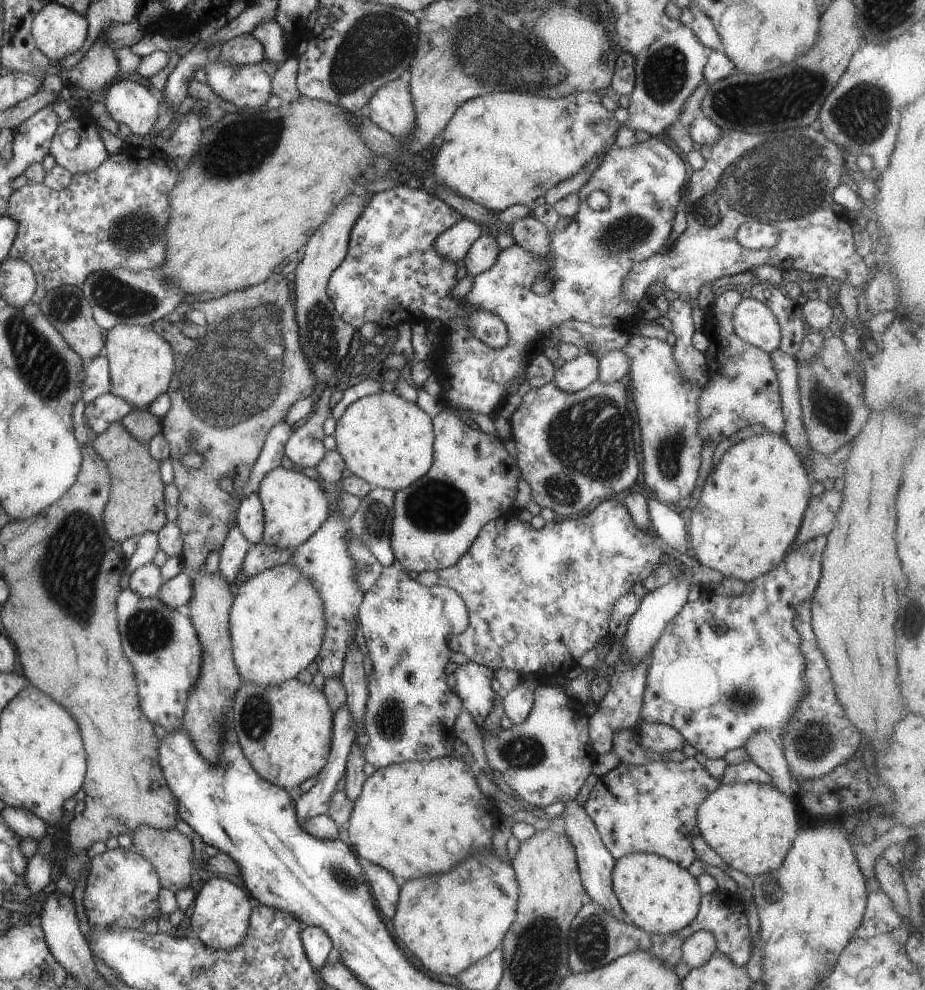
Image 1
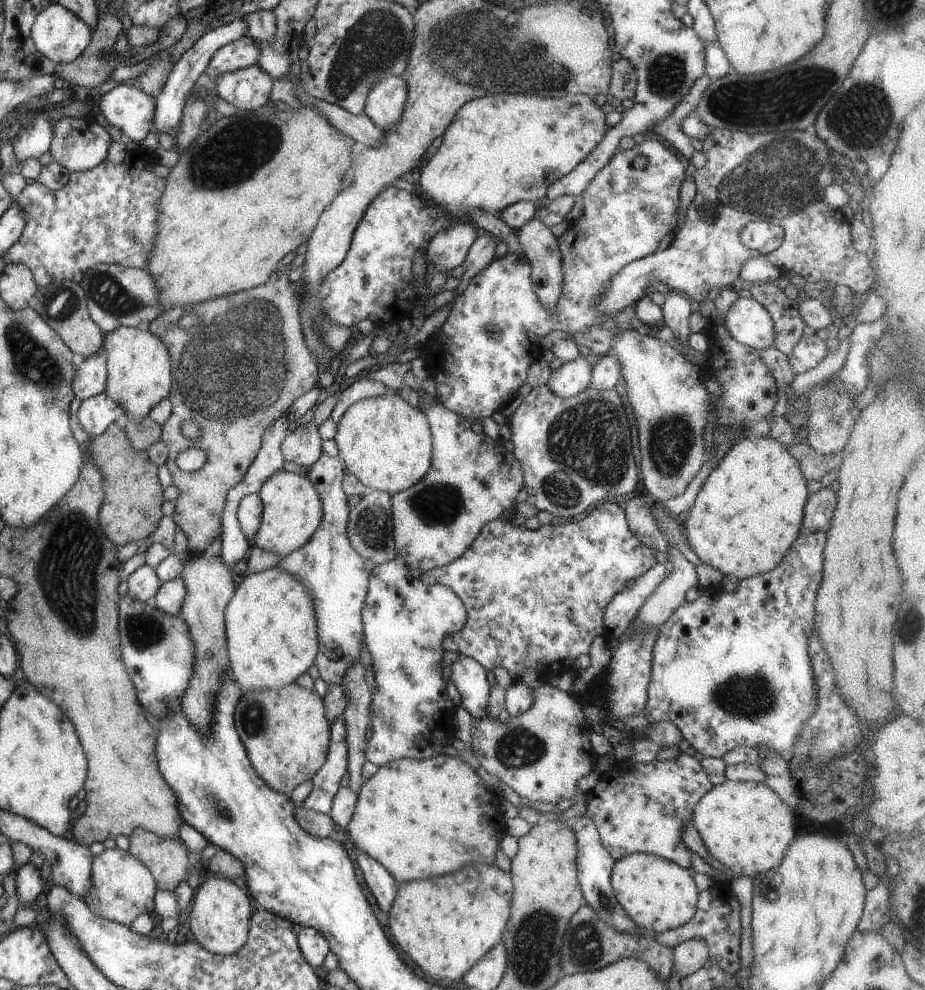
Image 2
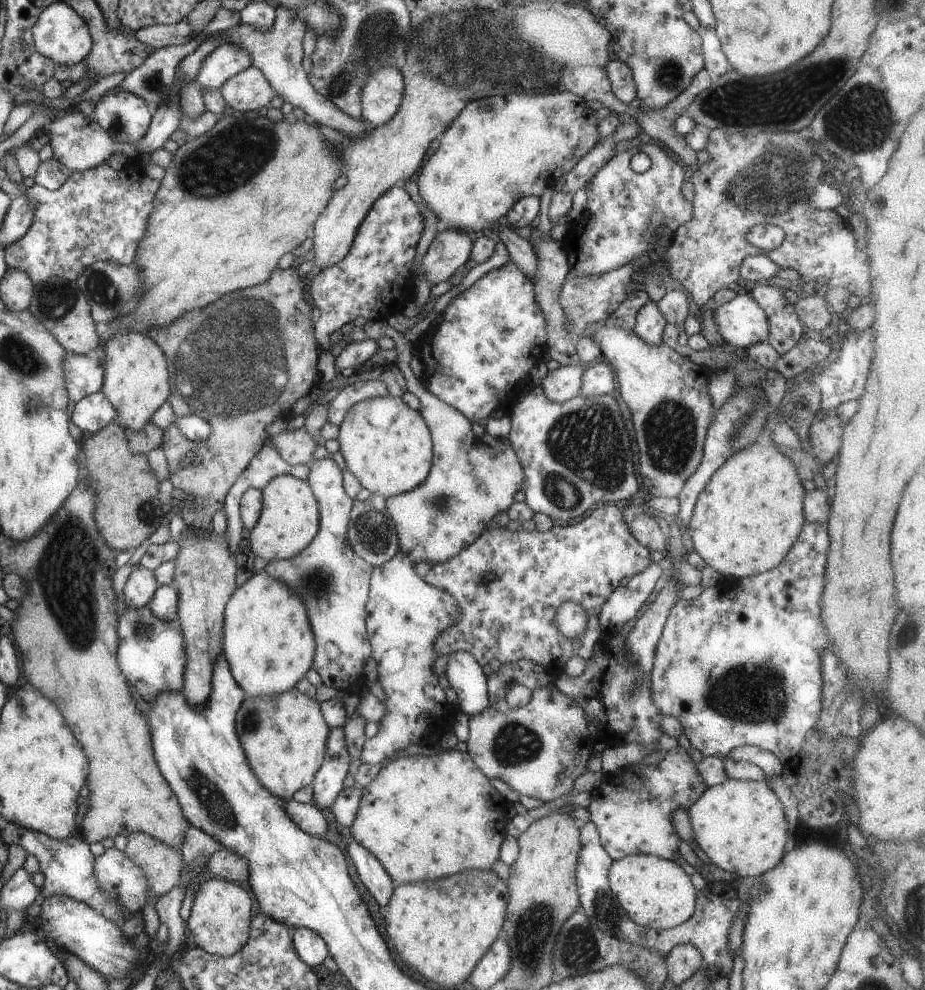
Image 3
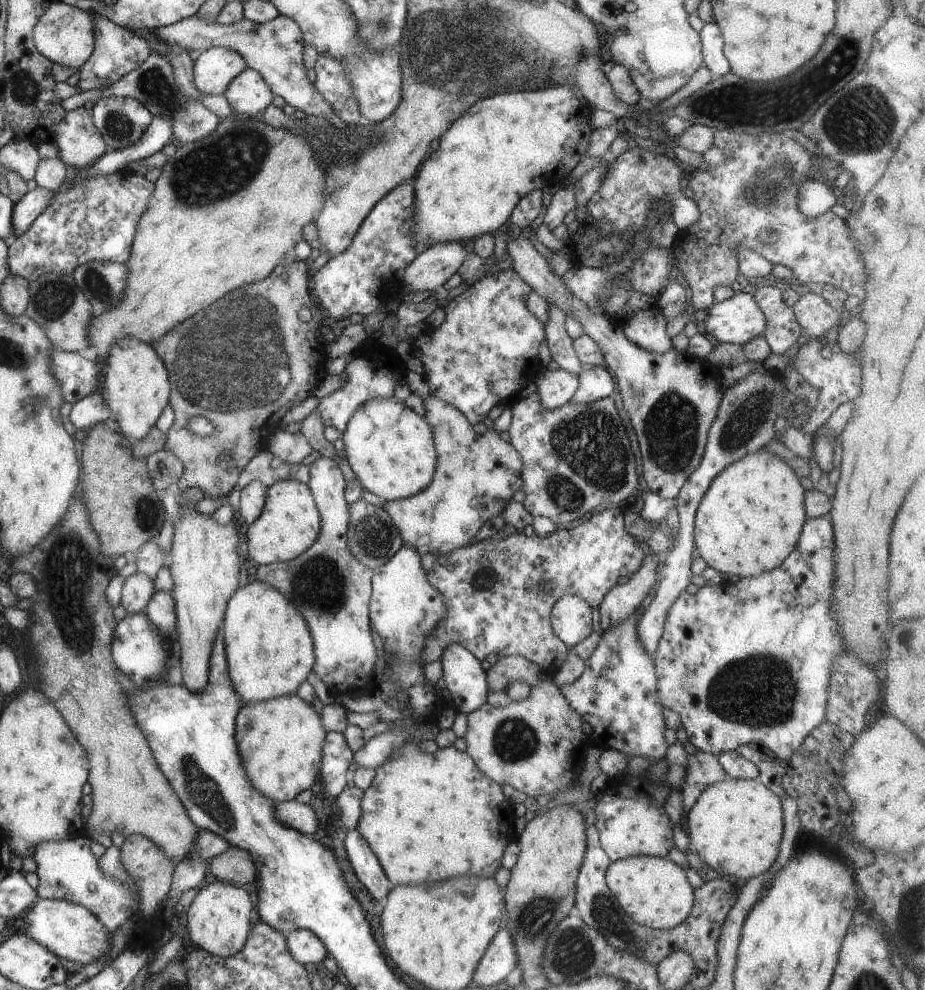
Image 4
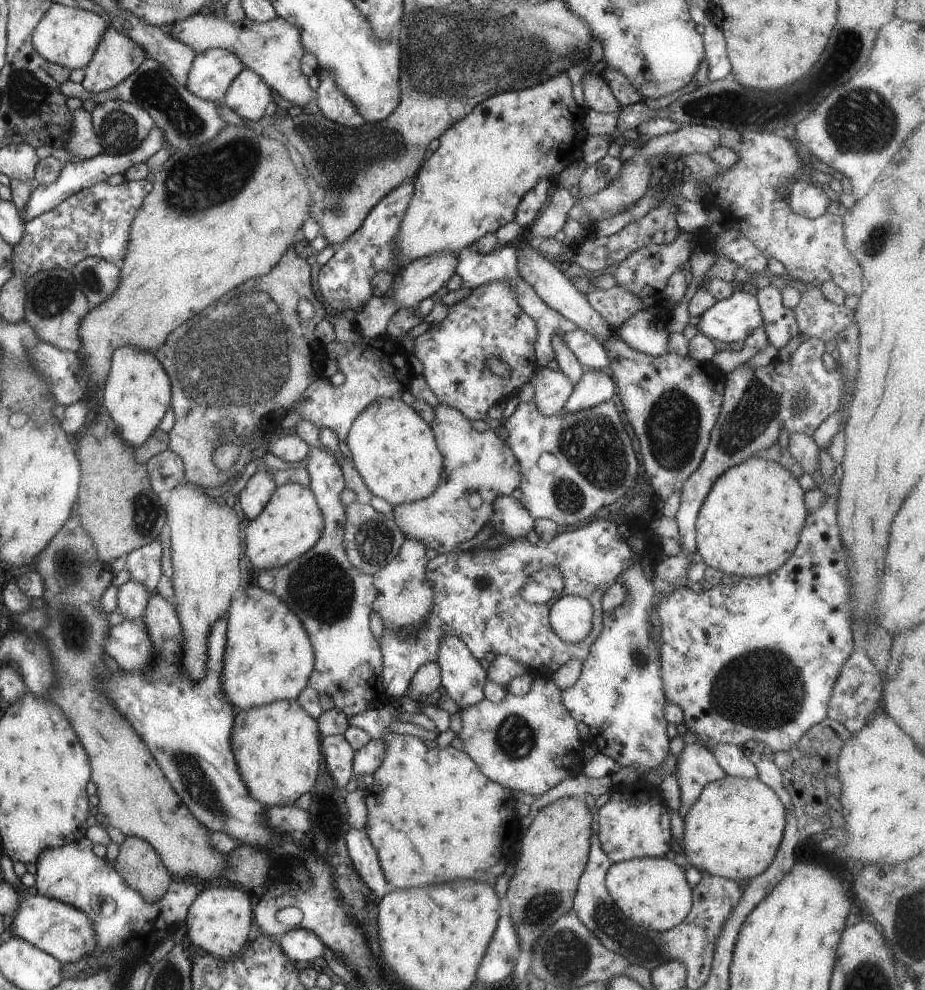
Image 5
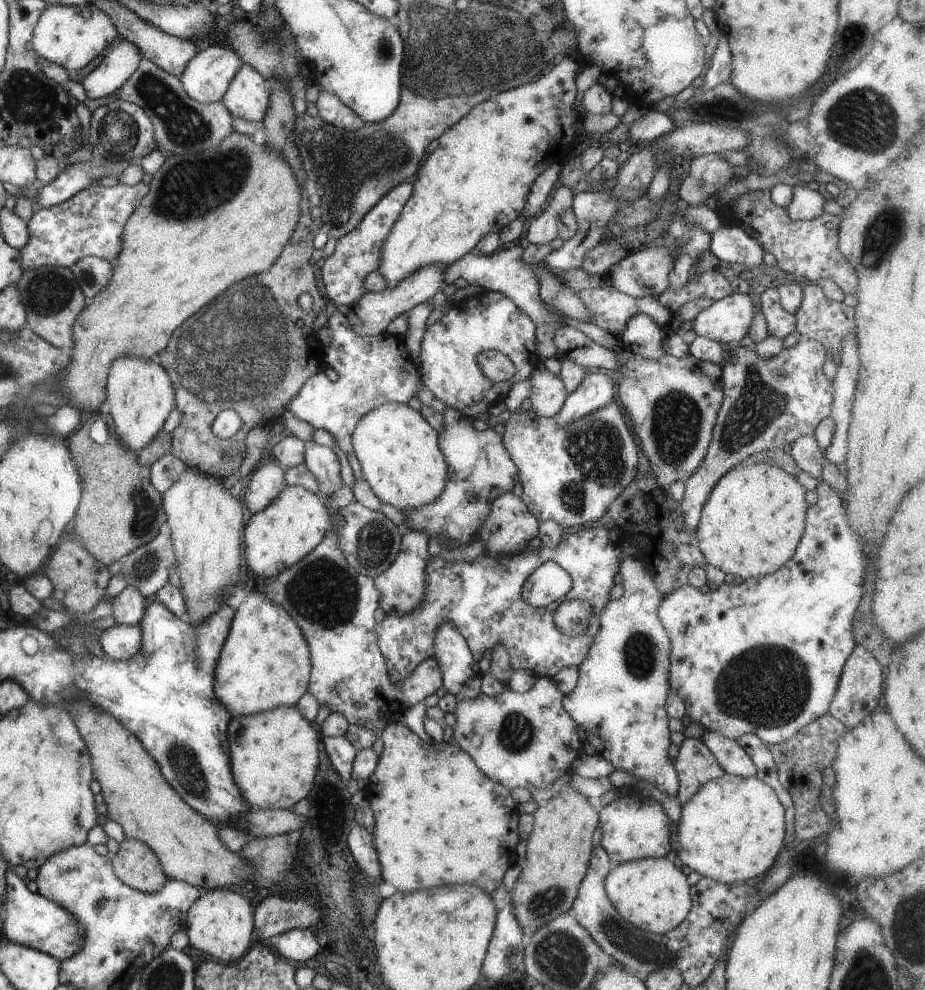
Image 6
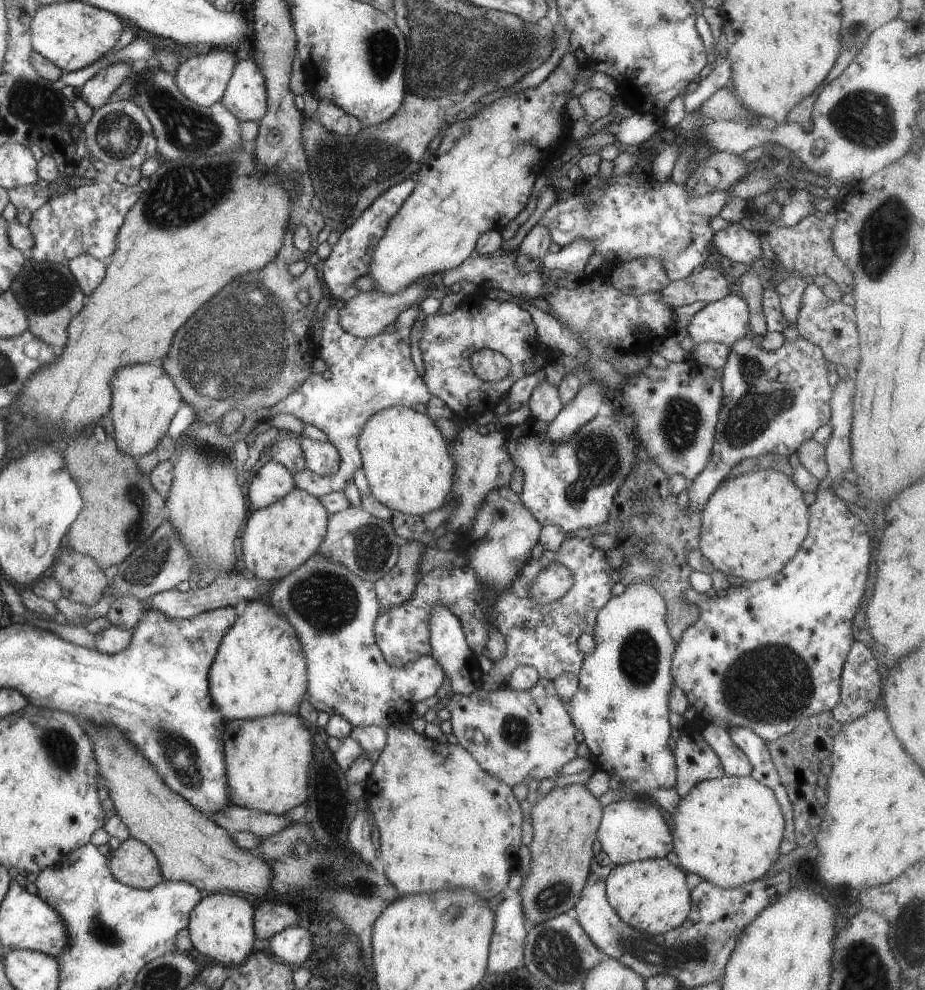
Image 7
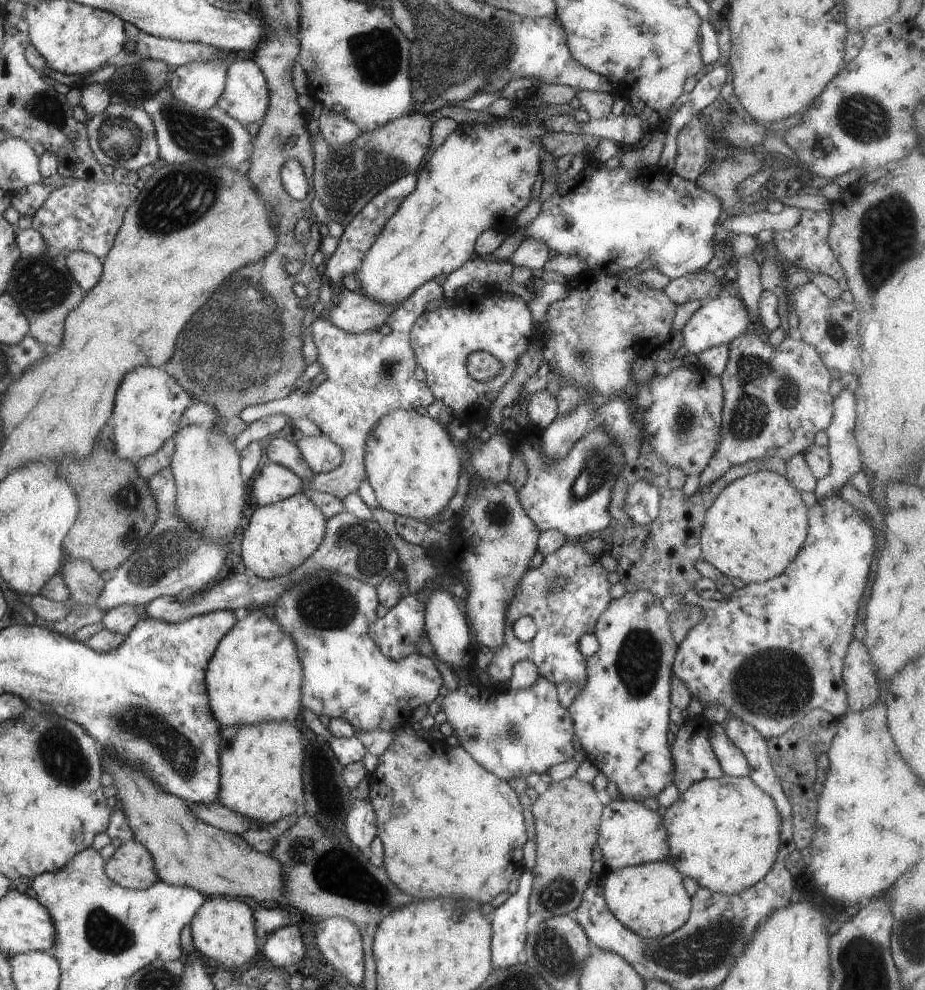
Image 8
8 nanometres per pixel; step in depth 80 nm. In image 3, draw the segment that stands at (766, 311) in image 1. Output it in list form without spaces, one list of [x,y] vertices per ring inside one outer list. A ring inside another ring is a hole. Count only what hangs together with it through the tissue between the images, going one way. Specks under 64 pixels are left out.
[[[746,292],[716,306],[715,324],[723,342],[745,350],[766,340],[769,325],[763,309]]]

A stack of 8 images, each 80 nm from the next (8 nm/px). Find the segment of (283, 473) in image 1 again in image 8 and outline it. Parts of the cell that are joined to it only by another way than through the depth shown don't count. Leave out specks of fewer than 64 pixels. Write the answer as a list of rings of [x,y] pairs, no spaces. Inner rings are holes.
[[[304,492],[255,508],[241,539],[241,560],[246,572],[261,579],[273,579],[297,568],[317,548],[325,532],[325,516]]]

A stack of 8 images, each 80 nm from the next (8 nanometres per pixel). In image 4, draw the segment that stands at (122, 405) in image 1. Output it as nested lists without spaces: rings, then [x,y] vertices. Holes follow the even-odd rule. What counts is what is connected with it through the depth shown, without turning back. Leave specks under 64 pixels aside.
[[[90,393],[81,398],[69,412],[69,421],[76,427],[79,435],[86,432],[93,424],[110,418],[111,412],[107,404],[97,393]]]

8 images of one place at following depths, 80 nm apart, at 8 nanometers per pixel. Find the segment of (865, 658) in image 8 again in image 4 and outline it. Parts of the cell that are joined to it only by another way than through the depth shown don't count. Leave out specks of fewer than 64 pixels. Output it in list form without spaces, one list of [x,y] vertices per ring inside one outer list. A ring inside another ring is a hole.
[[[843,654],[837,656],[831,662],[831,676],[829,676],[829,688],[827,688],[827,704],[825,704],[825,716],[823,721],[835,724],[839,730],[849,732],[855,737],[860,734],[865,726],[864,717],[867,708],[875,708],[873,704],[879,704],[879,688],[877,688],[877,678],[871,670],[867,670],[865,662],[861,664],[859,656],[855,654]],[[873,702],[873,704],[871,704]]]

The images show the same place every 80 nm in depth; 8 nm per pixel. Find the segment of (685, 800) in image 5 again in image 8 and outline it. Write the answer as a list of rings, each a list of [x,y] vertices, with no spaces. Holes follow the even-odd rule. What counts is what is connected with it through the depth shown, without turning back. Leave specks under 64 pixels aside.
[[[701,714],[688,716],[685,722],[678,725],[677,732],[675,732],[675,740],[671,742],[670,754],[673,762],[672,784],[678,792],[683,792],[683,790],[689,788],[689,784],[693,784],[697,780],[718,778],[723,774],[709,745],[708,734],[710,730],[714,729],[714,726],[709,721],[709,724],[707,724],[706,721],[708,720]]]

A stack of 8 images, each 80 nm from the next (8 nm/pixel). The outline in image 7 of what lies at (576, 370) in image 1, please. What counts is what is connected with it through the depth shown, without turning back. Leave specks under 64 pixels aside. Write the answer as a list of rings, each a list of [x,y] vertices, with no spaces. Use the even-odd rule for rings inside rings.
[[[546,379],[539,380],[526,402],[529,412],[531,412],[530,417],[546,425],[555,419],[562,408],[557,388],[553,384],[549,384]]]

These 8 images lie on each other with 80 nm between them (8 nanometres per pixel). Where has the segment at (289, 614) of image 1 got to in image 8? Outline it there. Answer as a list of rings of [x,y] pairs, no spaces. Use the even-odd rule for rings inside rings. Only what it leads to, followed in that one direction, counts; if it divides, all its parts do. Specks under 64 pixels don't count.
[[[255,609],[233,624],[209,658],[204,682],[209,712],[220,727],[299,718],[301,666],[293,642],[272,620],[270,611]]]

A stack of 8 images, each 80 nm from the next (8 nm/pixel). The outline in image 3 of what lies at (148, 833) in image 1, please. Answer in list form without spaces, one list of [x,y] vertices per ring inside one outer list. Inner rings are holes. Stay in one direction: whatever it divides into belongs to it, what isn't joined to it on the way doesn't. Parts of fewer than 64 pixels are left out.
[[[132,832],[126,835],[126,846],[124,848],[123,854],[131,860],[131,864],[135,864],[143,876],[145,876],[145,884],[147,884],[147,900],[143,904],[141,911],[143,922],[143,932],[153,939],[157,927],[160,922],[155,912],[155,902],[157,898],[169,892],[170,888],[175,886],[175,882],[180,878],[180,869],[181,869],[181,854],[180,850],[175,850],[175,848],[169,848],[165,844],[161,844],[159,840],[151,838],[149,834],[141,832]]]

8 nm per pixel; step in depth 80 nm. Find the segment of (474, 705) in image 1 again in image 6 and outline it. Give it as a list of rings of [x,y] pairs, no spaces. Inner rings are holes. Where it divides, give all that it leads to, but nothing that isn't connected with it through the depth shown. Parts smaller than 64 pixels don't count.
[[[450,620],[435,628],[433,657],[437,659],[442,674],[442,685],[445,687],[446,692],[453,694],[457,701],[474,699],[481,693],[479,682],[483,673],[477,666],[478,661],[469,652],[468,644]]]

